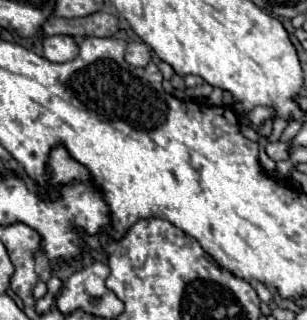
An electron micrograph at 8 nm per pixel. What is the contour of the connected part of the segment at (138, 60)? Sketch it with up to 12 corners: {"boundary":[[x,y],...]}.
{"boundary":[[129,42],[125,60],[147,66],[153,54],[145,42]]}

